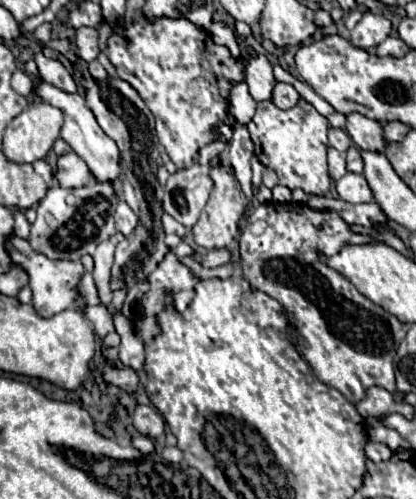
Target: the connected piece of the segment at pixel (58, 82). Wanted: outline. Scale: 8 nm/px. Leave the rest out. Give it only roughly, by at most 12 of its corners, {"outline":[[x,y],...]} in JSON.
{"outline":[[39,52],[35,62],[45,82],[77,92],[71,72],[59,60]]}

